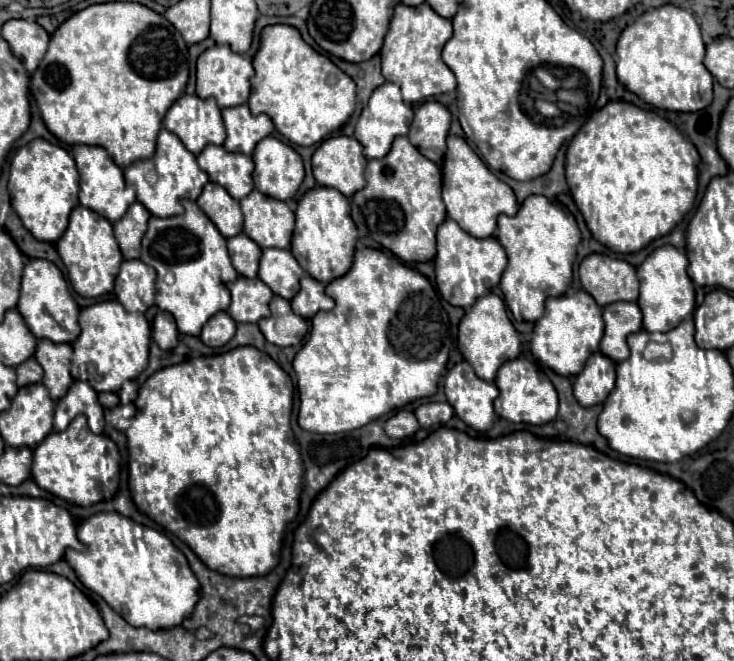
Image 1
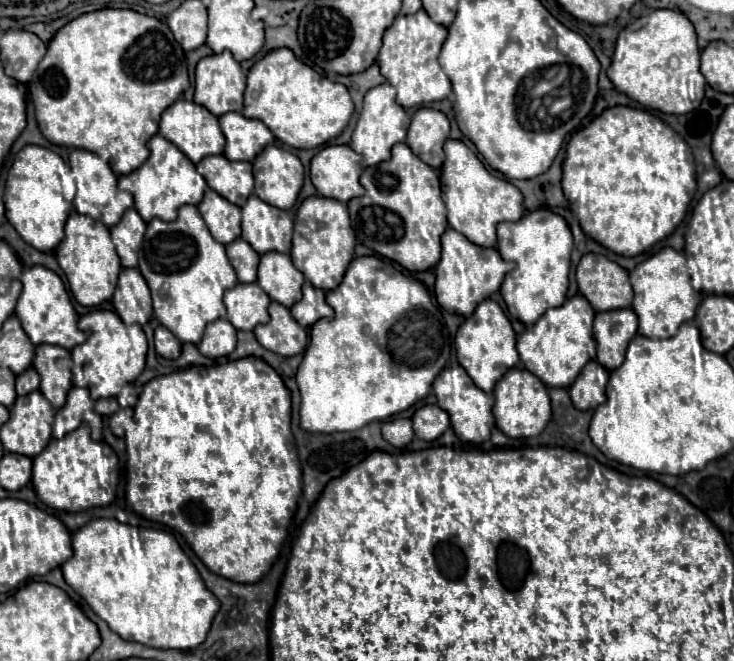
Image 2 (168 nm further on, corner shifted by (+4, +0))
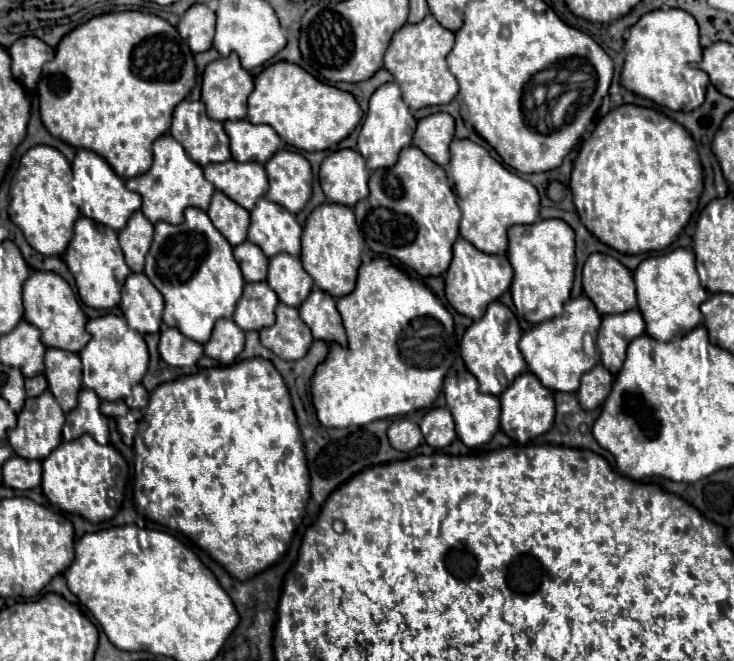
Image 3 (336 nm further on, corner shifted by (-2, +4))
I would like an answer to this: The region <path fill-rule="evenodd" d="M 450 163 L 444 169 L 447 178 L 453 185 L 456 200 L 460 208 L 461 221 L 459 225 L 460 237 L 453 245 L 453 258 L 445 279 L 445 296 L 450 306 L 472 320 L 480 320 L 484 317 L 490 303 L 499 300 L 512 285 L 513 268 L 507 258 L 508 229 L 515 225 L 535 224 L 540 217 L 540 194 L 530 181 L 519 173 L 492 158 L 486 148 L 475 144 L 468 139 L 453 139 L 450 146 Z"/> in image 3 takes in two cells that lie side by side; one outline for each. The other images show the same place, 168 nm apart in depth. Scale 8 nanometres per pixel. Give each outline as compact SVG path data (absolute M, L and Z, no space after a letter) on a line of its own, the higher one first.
M453 139L450 146L450 163L444 169L447 178L453 185L456 200L460 208L461 221L459 225L460 237L471 242L472 246L484 254L507 255L508 229L515 225L535 224L540 217L540 194L530 181L519 173L492 158L486 148L468 139Z
M458 237L453 245L450 267L443 275L443 279L445 279L445 296L450 306L458 314L476 321L484 317L490 303L499 300L502 294L509 290L513 281L513 268L507 255L484 254L468 240Z

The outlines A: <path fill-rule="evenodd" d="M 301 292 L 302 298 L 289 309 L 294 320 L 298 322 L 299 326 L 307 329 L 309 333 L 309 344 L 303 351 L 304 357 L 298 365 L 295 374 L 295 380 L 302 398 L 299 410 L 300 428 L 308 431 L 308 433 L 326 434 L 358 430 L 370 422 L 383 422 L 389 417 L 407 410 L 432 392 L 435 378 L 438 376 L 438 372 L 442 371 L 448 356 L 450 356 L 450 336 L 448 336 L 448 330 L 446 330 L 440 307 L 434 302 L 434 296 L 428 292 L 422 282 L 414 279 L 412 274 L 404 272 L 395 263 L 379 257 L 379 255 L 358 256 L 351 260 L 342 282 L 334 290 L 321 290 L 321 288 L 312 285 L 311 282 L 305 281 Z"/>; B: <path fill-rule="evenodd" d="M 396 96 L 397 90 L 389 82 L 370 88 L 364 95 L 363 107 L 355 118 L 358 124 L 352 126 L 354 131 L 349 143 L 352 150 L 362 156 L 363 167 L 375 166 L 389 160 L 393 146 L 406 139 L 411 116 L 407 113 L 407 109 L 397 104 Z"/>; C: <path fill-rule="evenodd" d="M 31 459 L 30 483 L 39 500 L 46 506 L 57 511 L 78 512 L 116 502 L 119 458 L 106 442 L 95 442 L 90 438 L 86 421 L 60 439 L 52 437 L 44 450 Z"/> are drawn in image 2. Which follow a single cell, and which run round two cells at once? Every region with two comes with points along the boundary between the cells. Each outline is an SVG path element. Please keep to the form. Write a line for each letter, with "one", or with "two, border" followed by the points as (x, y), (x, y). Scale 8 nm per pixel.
A: two, border (325, 291), (325, 301), (333, 309), (334, 313), (331, 317), (321, 317), (307, 329)
B: one
C: one

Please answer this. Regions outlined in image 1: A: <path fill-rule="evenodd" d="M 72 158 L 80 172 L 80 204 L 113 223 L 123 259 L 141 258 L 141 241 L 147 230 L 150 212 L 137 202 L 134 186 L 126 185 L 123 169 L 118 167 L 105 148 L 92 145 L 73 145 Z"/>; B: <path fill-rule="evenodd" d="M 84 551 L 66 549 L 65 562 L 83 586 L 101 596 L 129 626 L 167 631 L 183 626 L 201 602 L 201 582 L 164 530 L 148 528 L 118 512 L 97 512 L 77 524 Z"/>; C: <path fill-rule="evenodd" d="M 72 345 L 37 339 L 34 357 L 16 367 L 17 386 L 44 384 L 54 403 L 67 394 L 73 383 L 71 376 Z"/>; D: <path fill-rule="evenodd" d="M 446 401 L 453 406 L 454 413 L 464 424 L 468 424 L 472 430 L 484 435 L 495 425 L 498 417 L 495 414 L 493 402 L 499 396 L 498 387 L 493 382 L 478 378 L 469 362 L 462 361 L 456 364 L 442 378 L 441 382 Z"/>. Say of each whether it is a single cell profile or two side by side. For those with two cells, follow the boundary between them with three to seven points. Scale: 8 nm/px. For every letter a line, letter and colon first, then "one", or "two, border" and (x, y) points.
A: two, border (136, 201), (120, 217), (112, 222)
B: one
C: two, border (32, 357), (42, 369), (41, 382)
D: one

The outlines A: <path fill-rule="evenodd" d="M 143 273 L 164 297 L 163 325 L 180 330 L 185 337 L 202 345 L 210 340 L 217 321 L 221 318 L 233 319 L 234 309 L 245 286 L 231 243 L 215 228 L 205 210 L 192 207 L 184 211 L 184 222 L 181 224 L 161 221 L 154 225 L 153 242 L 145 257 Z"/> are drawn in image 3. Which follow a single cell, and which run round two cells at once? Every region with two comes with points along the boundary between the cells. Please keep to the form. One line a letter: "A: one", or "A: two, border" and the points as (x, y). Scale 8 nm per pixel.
A: one

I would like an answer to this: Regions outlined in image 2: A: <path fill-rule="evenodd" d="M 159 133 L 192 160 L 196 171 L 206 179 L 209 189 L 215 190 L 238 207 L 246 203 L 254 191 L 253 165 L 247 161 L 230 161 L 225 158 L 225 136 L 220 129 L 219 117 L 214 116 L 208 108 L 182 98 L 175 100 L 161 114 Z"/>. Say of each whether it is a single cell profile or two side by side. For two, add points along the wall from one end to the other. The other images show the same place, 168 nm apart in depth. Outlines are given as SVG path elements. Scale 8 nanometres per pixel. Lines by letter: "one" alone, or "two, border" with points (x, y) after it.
A: two, border (222, 153), (205, 155), (195, 165)

